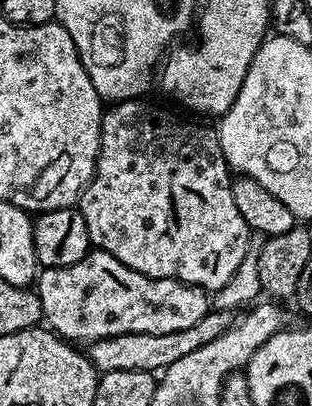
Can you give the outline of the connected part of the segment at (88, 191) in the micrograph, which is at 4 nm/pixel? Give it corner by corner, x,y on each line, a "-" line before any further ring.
145,99
120,100
111,103
102,113
102,125
100,126
100,150
98,161
94,167
94,176
82,190
80,197
80,211
84,214
84,222
88,226
91,245
99,252
112,254
124,266
136,270
145,276
151,276
157,280
179,280
185,284
191,284
203,290
217,290
236,274
240,262
244,261
245,252
249,248
251,230
240,218
240,210
236,210
236,202
232,198
232,172
228,167
224,154
220,150
217,131
213,127
205,128
202,124
189,124
162,108
153,108
145,104

